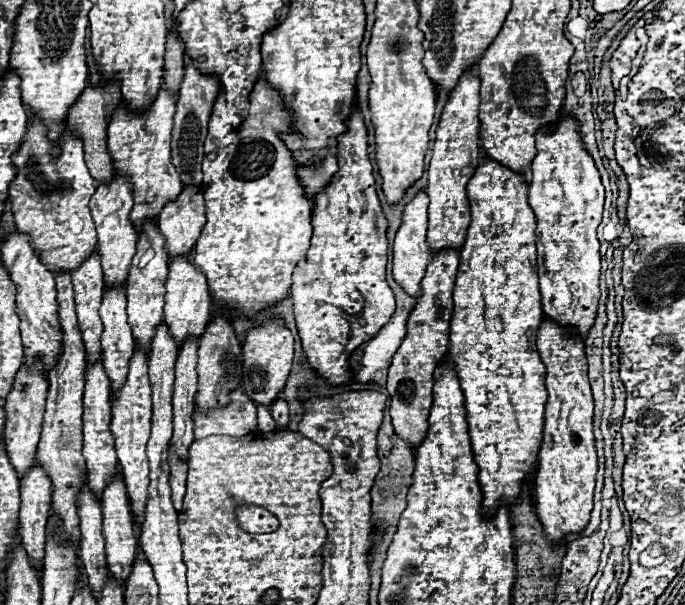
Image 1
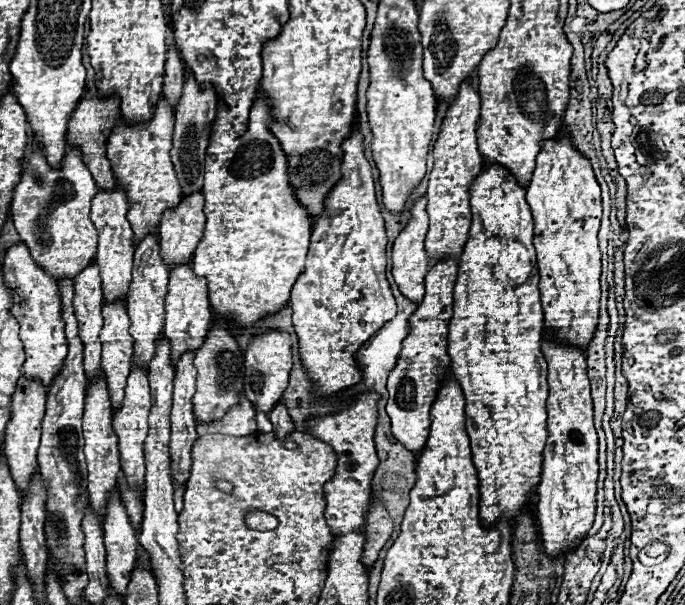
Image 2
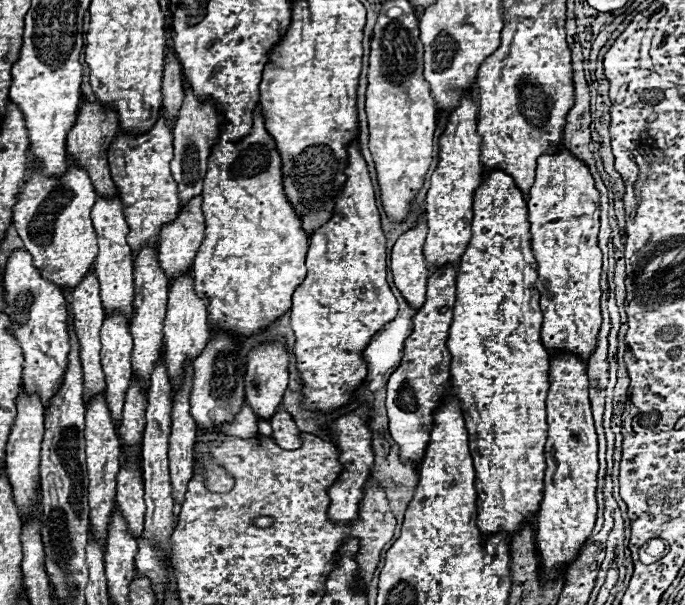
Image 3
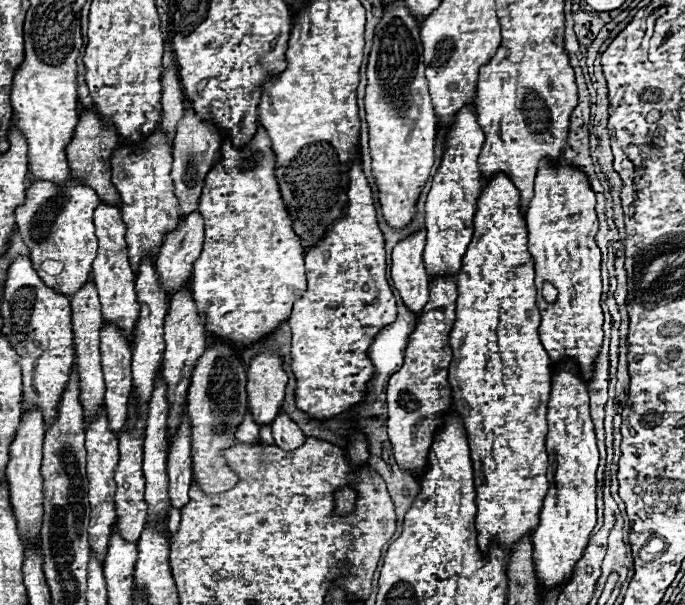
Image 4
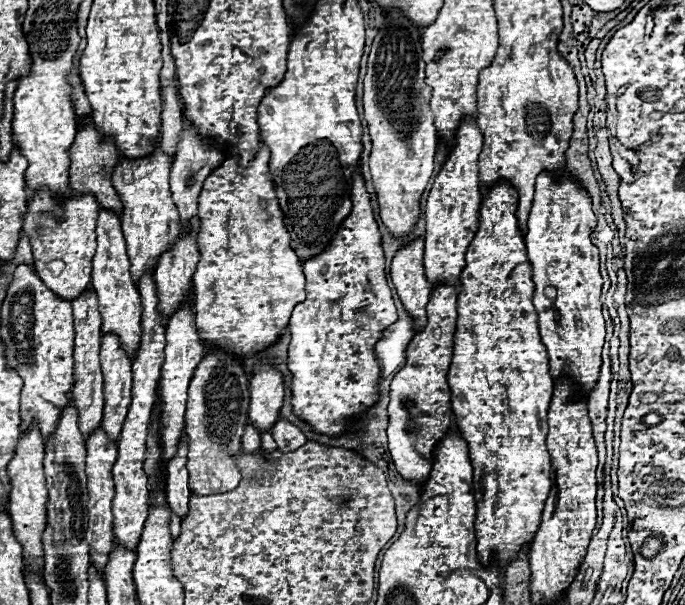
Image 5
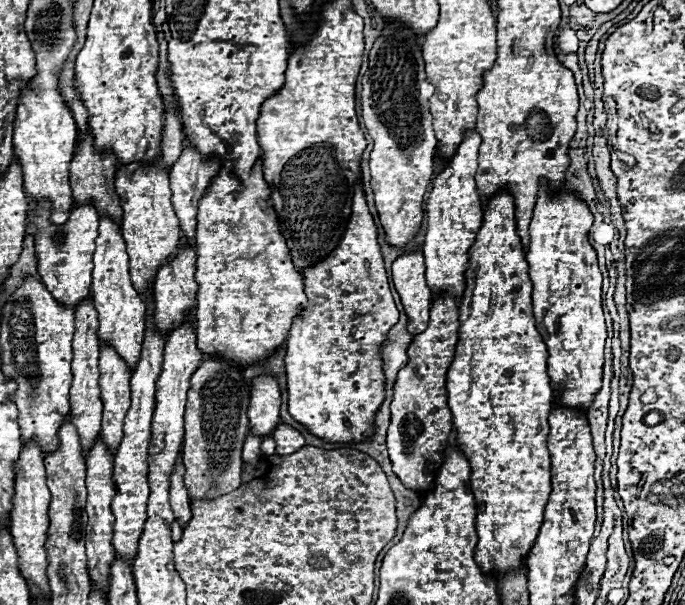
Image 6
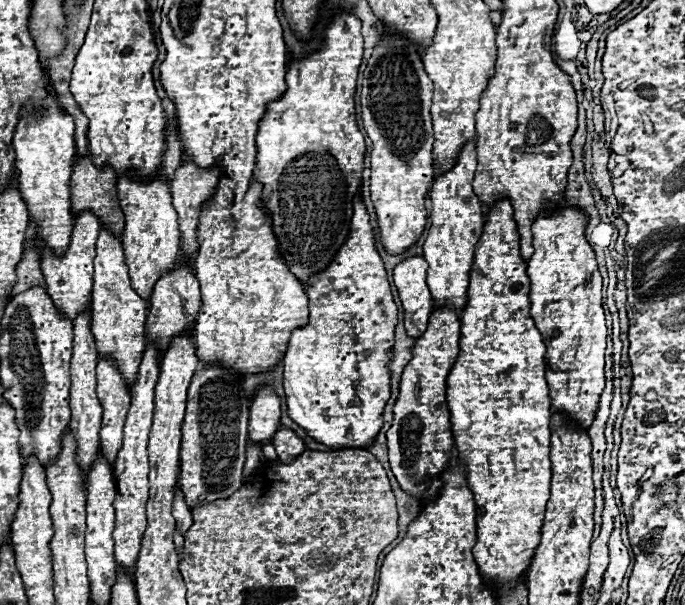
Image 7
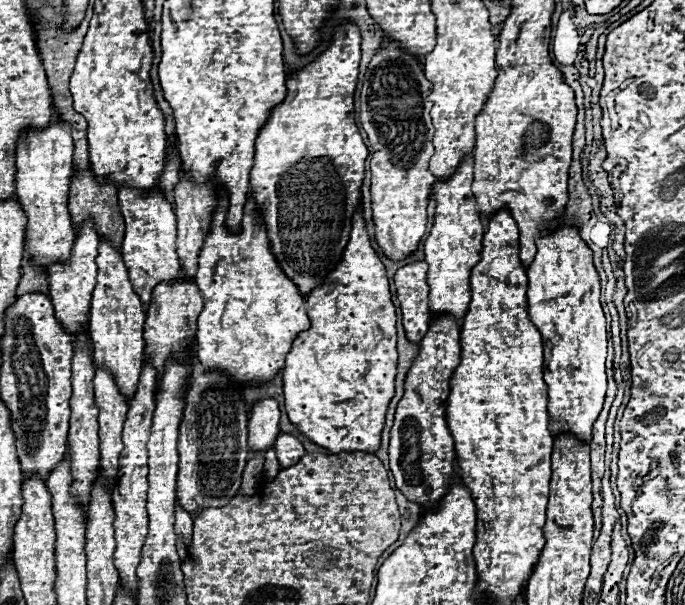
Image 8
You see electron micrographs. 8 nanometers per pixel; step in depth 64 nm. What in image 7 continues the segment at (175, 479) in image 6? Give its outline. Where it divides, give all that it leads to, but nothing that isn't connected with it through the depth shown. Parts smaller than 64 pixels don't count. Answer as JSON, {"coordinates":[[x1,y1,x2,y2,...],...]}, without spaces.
{"coordinates":[[176,488,176,496,174,496,174,510,172,510,174,518,176,518,176,530,184,536,192,524,192,512,190,508,186,506,184,502,184,496,182,496,182,490]]}

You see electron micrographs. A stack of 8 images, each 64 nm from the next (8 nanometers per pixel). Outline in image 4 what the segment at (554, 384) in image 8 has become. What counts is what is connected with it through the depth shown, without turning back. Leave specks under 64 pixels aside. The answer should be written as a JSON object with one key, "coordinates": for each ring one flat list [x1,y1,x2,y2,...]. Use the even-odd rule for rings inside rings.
{"coordinates":[[548,160,540,162,534,198,526,212,528,228,528,252,534,258,536,268,536,304,542,314,540,340,550,354,550,362,556,368,558,364,570,360,578,366,580,376,590,382,596,358,602,348,602,280,600,280,600,248,594,242,598,232,598,218,594,212,596,196,586,180,586,176,562,162,550,164],[550,282,558,288,558,300,548,304,542,298,542,284]]}

